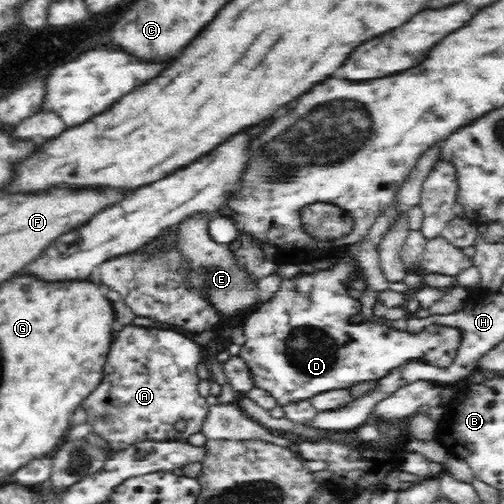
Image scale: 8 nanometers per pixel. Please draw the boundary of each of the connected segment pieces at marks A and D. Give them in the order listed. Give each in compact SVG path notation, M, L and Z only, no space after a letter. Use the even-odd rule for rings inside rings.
M126 326L120 332L116 342L108 350L102 382L84 400L85 410L88 412L86 422L90 424L91 432L98 434L108 443L104 448L108 456L114 451L140 441L187 442L189 436L200 432L201 421L206 418L210 407L197 387L200 378L196 368L201 360L201 345L192 340L189 334L174 332L174 330L160 330L160 328L136 328L136 326ZM180 420L184 420L184 430L176 428Z
M341 249L334 255L340 264L334 264L326 272L316 270L285 279L270 302L256 307L242 322L246 344L240 348L238 356L244 360L254 388L266 390L274 396L278 406L296 404L344 386L352 388L364 380L384 378L408 360L422 358L428 360L428 364L444 368L444 364L452 364L456 356L460 332L454 328L428 326L412 334L388 328L380 322L364 320L354 324L348 320L352 314L362 312L362 304L346 302L348 288L343 282L357 266L353 260L343 258L339 251Z

